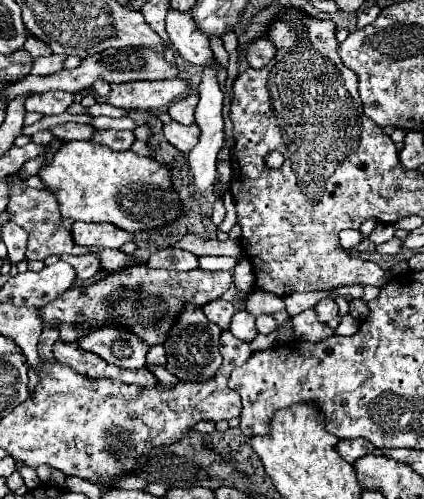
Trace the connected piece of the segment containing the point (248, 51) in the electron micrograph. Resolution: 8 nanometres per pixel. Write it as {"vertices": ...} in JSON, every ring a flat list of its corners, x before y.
{"vertices":[[257,38,257,40,245,42,243,48,239,48,239,54,249,62,251,68,263,68,271,60,271,56,275,56,275,48,273,48,273,42,265,38]]}

